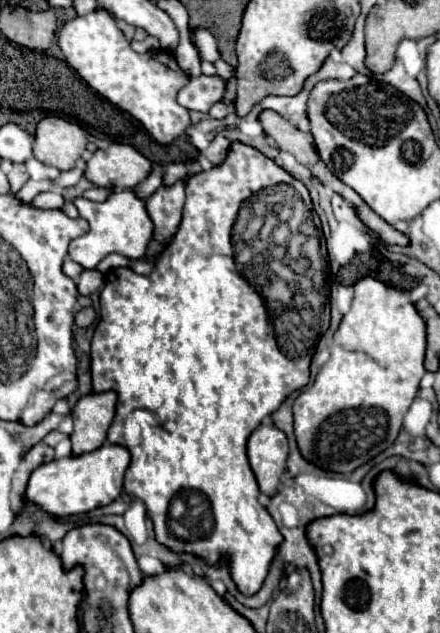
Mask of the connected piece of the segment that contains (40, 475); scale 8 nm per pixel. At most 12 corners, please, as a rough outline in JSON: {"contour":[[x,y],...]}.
{"contour":[[127,448],[39,466],[23,498],[55,518],[121,496]]}

